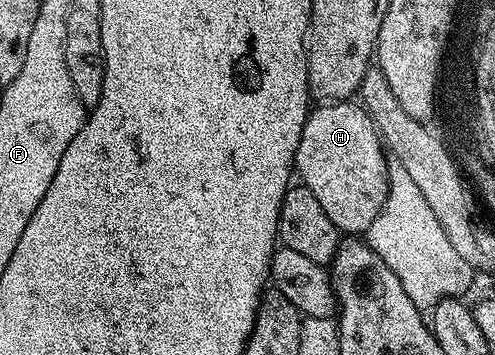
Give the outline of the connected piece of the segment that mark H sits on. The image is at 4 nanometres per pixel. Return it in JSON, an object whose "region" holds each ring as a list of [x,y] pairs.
{"region":[[[329,101],[317,106],[310,110],[299,137],[296,174],[315,193],[338,232],[364,233],[379,217],[389,192],[389,159],[381,132],[369,112],[356,102]]]}

